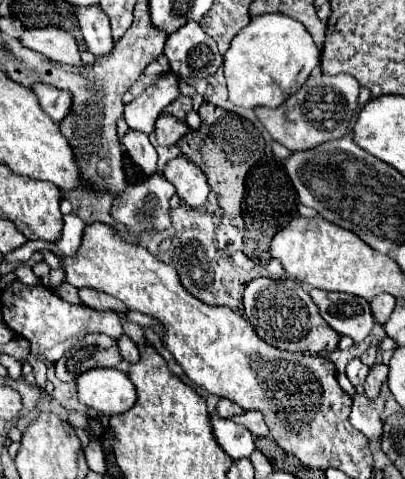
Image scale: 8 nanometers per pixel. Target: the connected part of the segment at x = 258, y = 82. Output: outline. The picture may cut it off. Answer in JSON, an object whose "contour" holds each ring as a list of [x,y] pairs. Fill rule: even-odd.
{"contour":[[[279,13],[253,17],[251,23],[233,37],[225,53],[223,71],[229,101],[239,107],[279,107],[289,95],[303,87],[309,73],[319,63],[319,53],[319,47],[299,21]]]}

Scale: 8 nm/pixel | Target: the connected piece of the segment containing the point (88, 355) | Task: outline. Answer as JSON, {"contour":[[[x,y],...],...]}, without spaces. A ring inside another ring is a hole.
{"contour":[[[91,333],[75,343],[57,363],[57,377],[65,383],[75,383],[77,375],[95,367],[117,367],[123,361],[117,339],[103,333]]]}

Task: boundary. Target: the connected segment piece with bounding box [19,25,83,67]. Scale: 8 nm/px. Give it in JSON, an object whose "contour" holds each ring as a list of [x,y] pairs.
{"contour":[[[47,25],[43,29],[27,29],[19,41],[21,45],[39,51],[53,61],[83,67],[75,37],[57,25]]]}

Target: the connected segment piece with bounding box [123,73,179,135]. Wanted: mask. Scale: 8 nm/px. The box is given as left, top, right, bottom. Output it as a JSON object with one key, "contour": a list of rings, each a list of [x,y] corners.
{"contour":[[[169,73],[167,77],[161,77],[157,83],[147,87],[139,97],[135,97],[131,103],[125,103],[125,121],[133,131],[151,133],[155,129],[155,121],[161,115],[161,111],[173,103],[179,97],[177,87],[177,75]]]}

